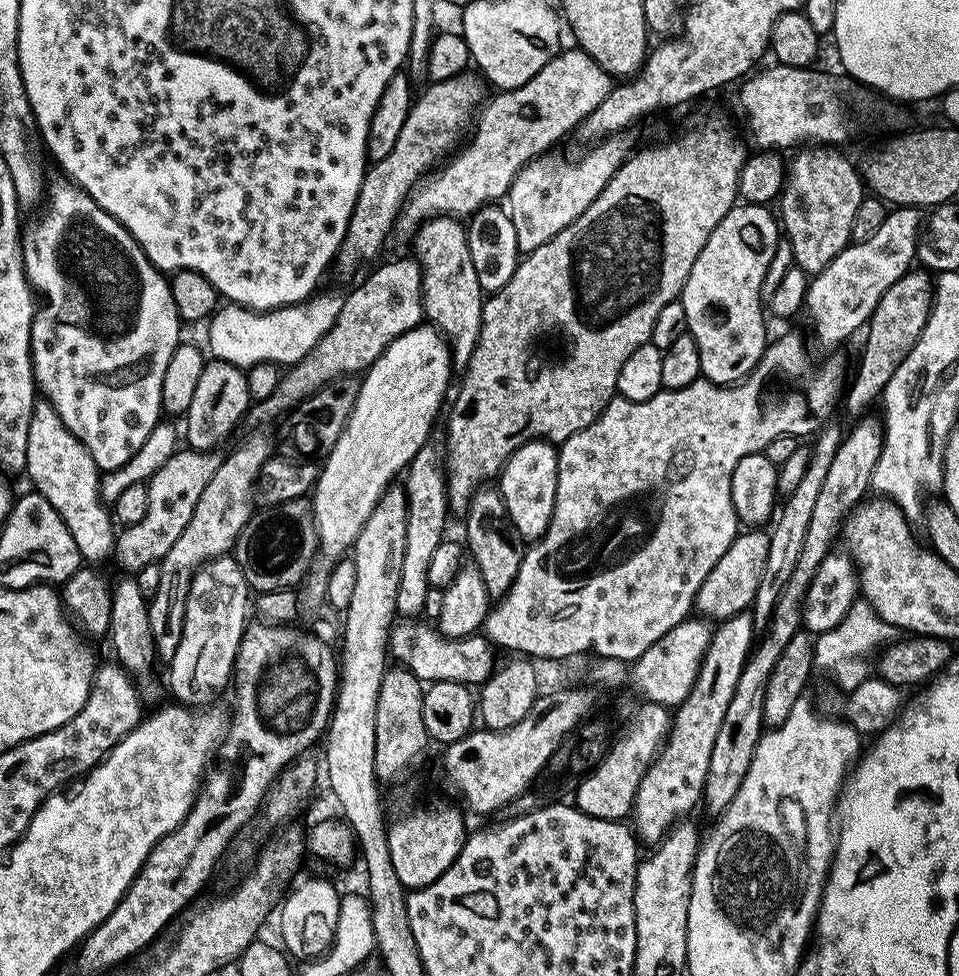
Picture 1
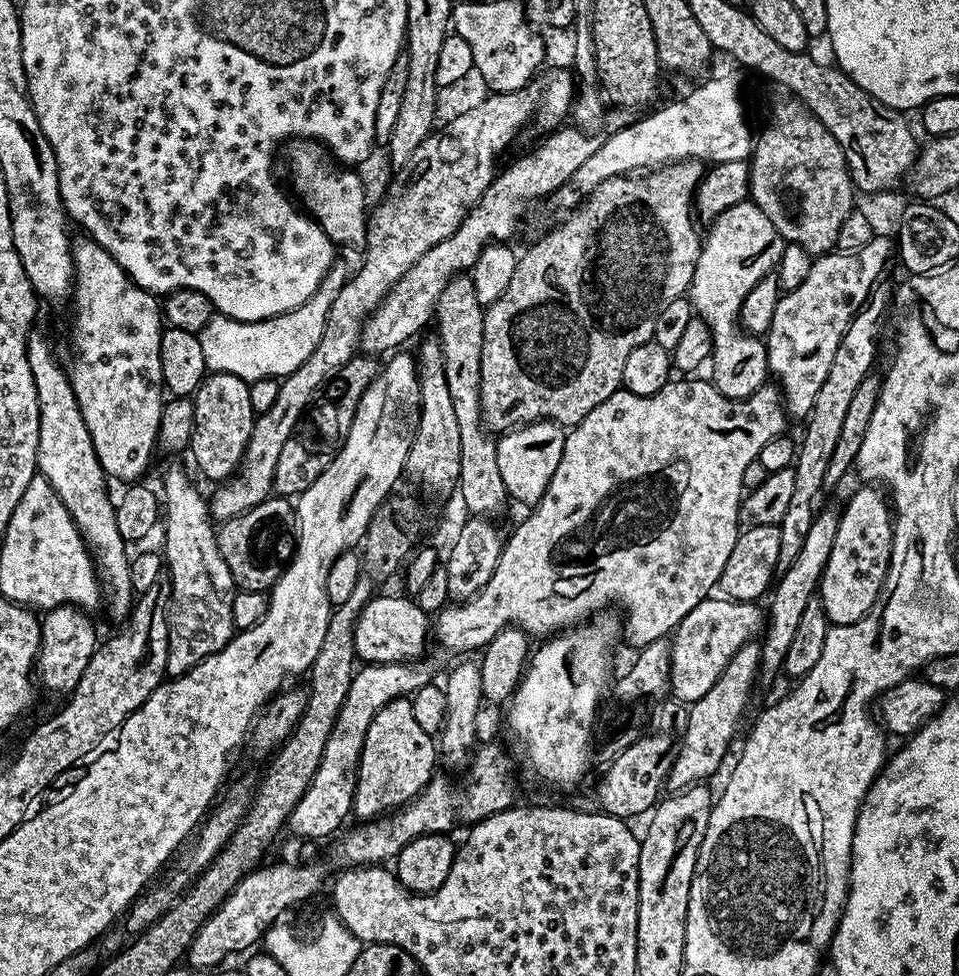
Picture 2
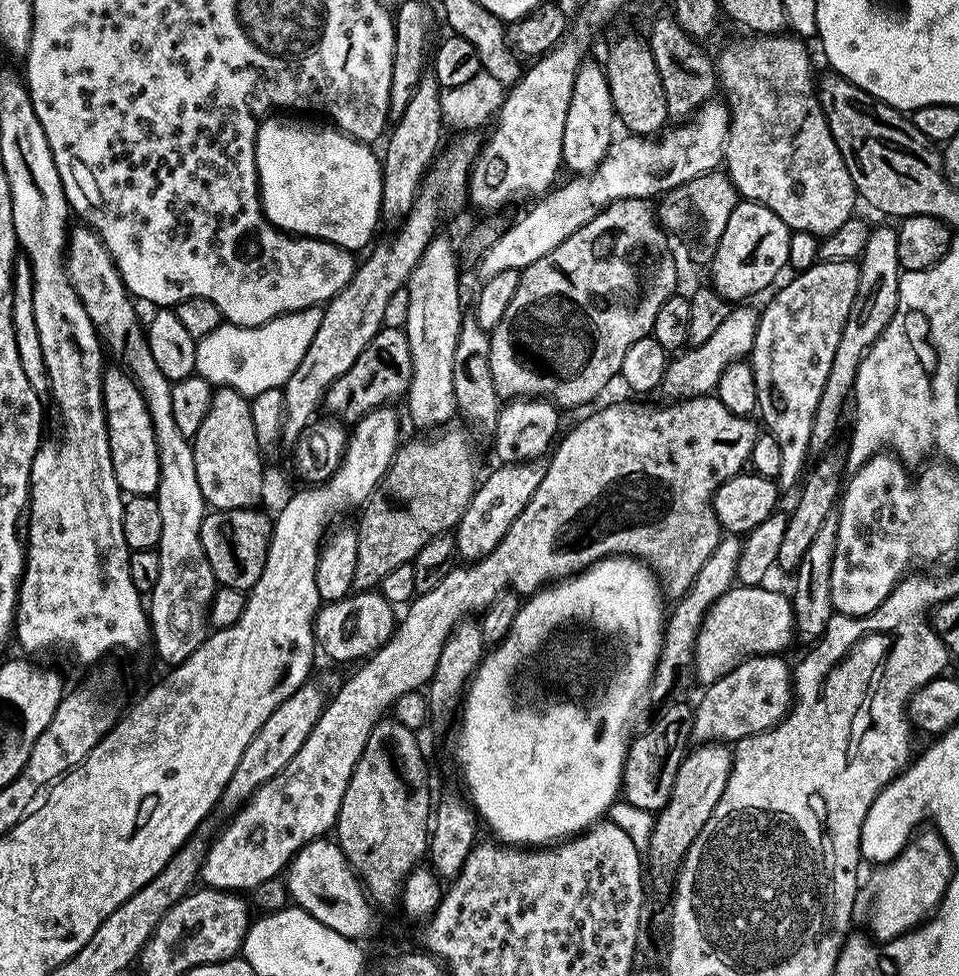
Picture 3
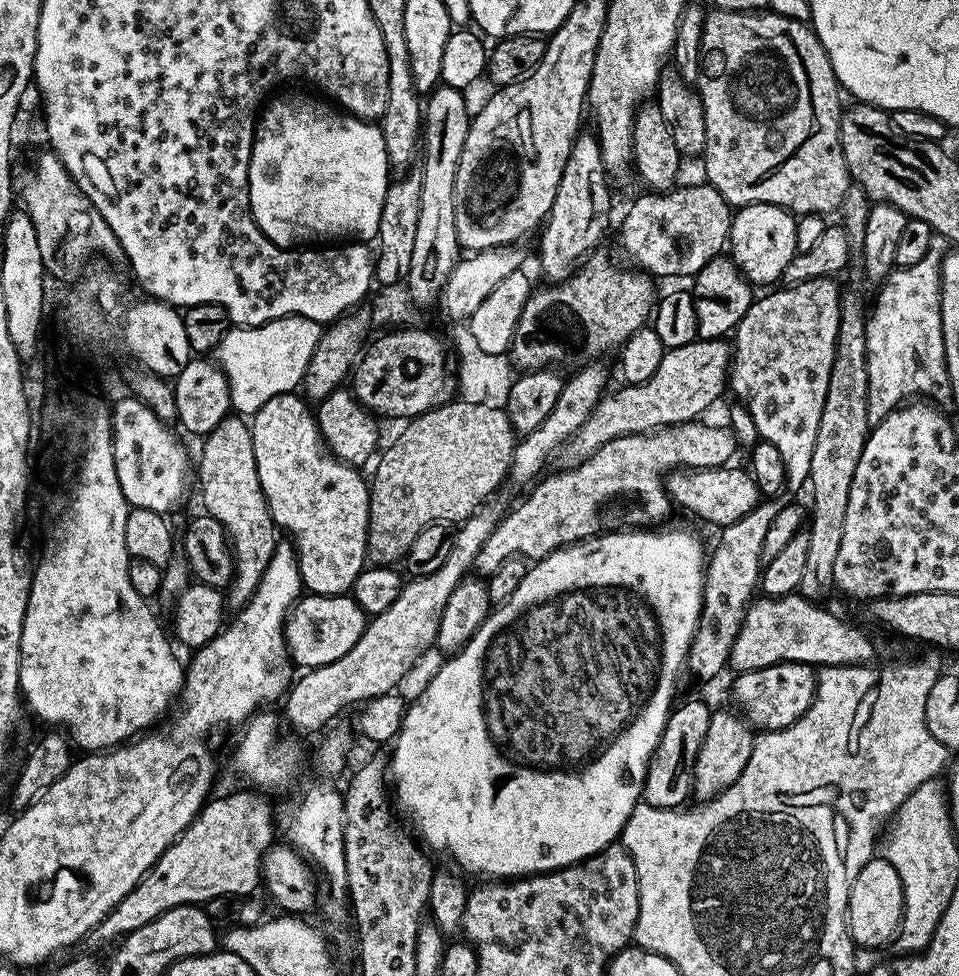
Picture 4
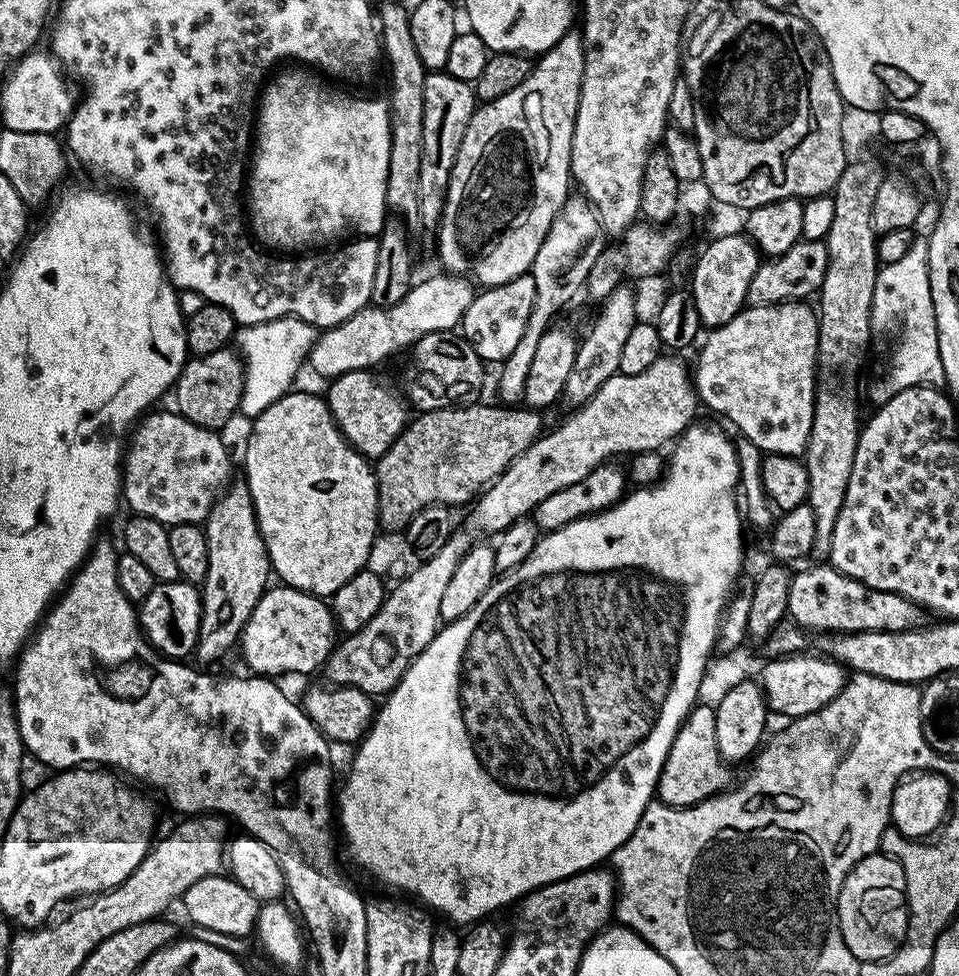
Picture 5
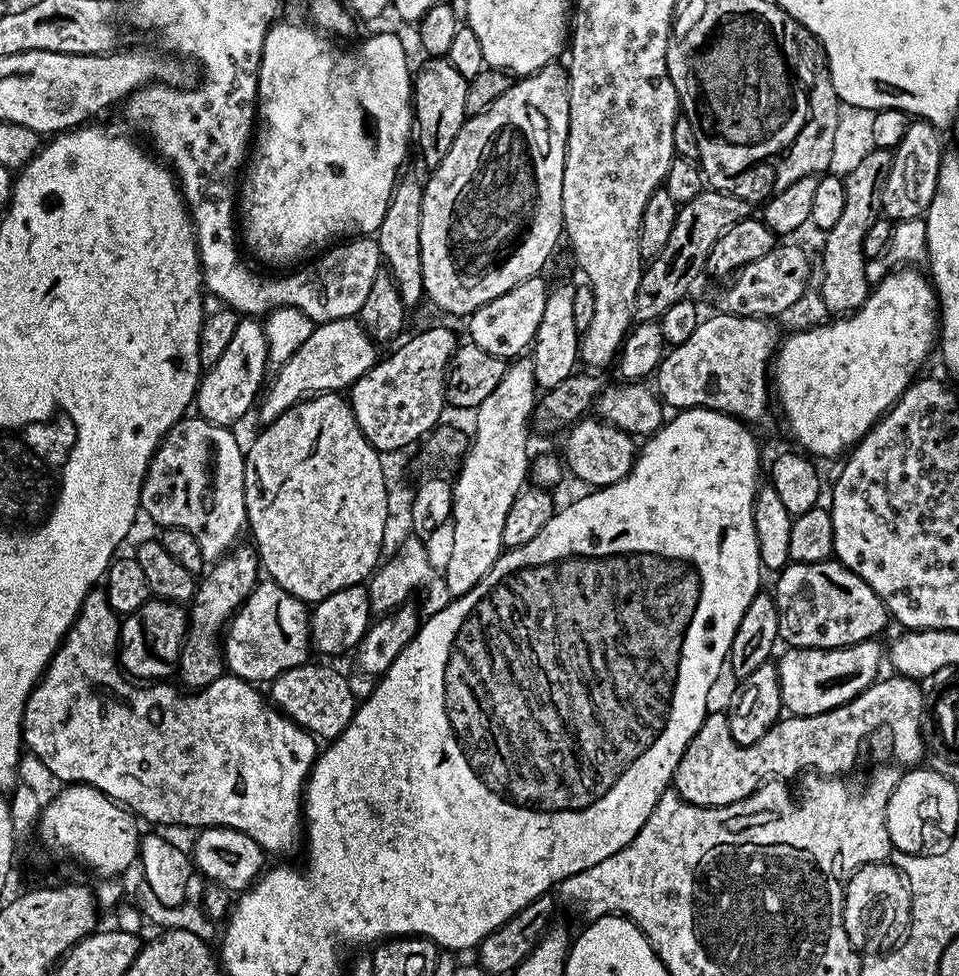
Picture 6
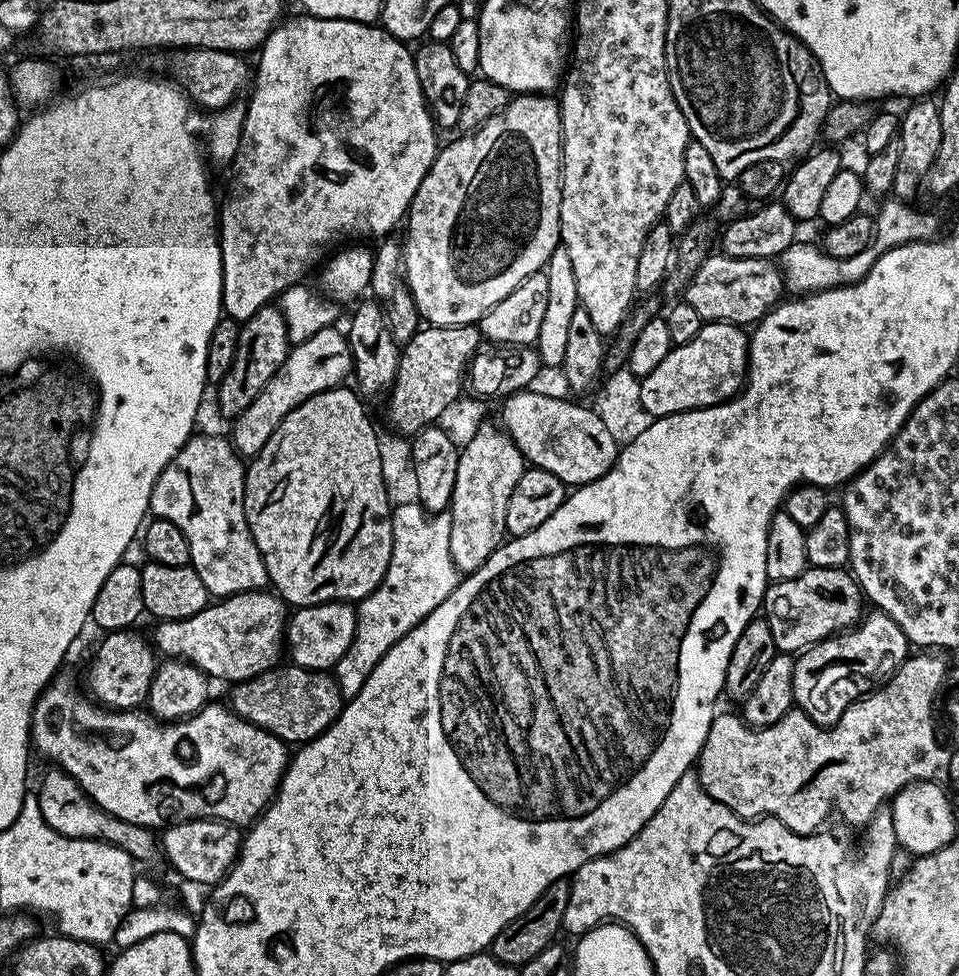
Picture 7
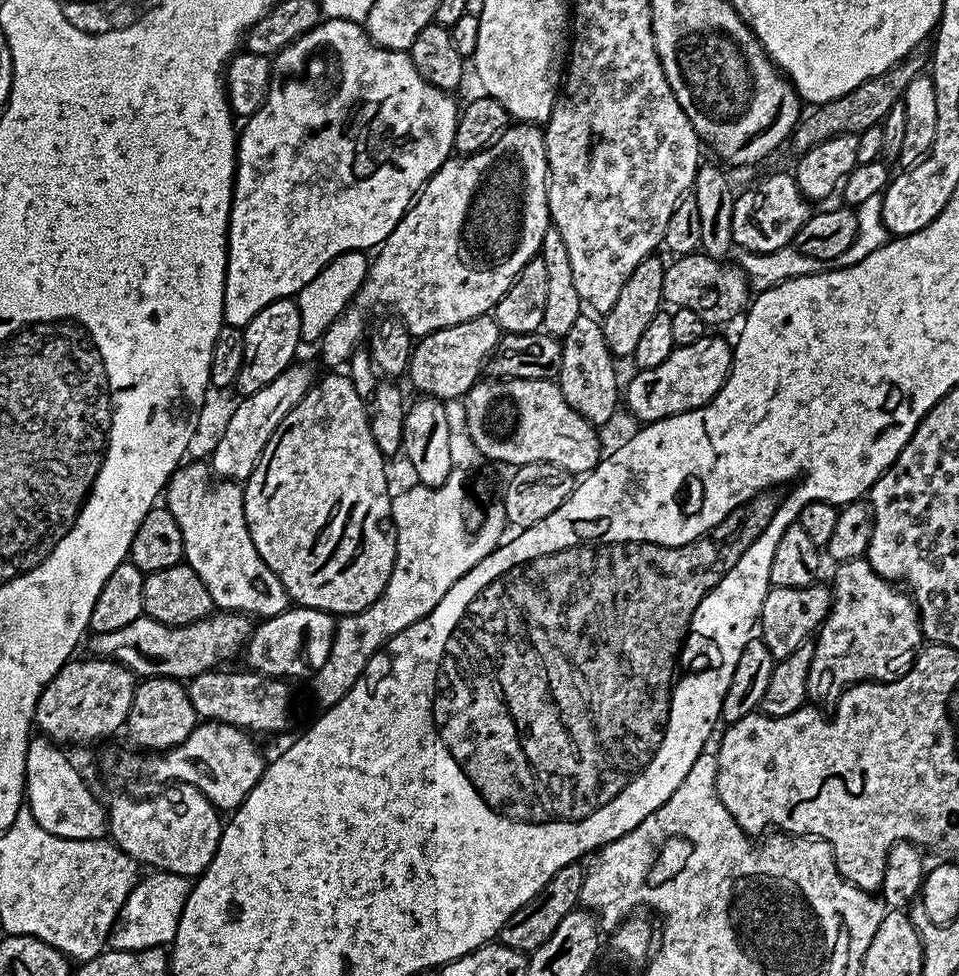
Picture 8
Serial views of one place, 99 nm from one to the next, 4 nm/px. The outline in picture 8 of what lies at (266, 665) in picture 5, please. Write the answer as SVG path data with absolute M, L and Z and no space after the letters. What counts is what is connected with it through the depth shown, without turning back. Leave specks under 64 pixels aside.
M213 611L212 615L193 624L163 624L142 615L122 630L92 632L86 645L93 657L113 660L129 668L137 677L168 676L171 680L187 682L193 676L219 669L227 660L241 655L252 637L254 624L243 612Z

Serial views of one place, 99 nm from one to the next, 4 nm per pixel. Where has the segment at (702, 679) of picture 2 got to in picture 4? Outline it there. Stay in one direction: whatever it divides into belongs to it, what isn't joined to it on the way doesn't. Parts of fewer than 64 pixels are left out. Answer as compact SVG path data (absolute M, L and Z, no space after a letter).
M793 594L790 596L764 596L751 601L744 611L744 621L729 654L727 663L737 673L758 670L775 664L811 664L827 666L829 664L870 664L877 659L876 648L872 640L860 628L851 628L843 624L838 617L819 603L807 600L805 596Z

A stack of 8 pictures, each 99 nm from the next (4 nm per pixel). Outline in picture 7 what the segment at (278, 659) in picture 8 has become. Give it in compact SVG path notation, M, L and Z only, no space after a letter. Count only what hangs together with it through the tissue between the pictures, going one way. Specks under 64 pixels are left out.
M331 600L325 604L311 604L309 608L296 608L287 617L284 644L286 656L289 661L303 668L309 668L315 672L335 669L338 658L350 650L350 642L354 642L354 626L356 625L356 610L351 603L343 600Z

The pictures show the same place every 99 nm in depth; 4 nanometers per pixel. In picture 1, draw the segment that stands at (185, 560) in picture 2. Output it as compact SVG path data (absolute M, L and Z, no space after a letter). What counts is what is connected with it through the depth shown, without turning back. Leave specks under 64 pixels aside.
M225 554L196 569L188 587L182 638L168 668L166 688L185 706L204 706L233 679L236 655L250 616L250 589L235 555Z

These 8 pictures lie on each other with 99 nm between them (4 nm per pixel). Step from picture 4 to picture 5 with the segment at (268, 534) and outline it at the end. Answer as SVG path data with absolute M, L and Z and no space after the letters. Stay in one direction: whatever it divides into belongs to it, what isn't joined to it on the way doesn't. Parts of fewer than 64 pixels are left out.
M233 483L220 493L202 525L208 543L208 565L200 588L202 622L194 656L204 664L218 663L231 648L233 651L239 645L246 622L250 622L250 614L254 614L254 606L258 606L269 587L268 576L273 575L247 483L239 483Z

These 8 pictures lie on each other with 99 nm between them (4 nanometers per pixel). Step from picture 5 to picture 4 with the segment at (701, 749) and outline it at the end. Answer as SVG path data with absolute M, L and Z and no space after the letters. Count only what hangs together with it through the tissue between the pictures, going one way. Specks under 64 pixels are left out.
M699 698L685 704L677 703L668 713L668 721L660 735L656 749L648 762L648 773L644 778L643 803L655 808L679 809L689 799L692 791L692 763L696 761L696 750L706 738L706 726L710 726L713 709Z

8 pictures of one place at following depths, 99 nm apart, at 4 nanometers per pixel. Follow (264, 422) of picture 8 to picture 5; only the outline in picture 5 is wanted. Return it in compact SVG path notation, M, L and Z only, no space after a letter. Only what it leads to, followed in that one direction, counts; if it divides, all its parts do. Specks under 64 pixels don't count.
M439 274L440 276L432 276L429 280L413 283L412 289L406 294L406 298L402 298L402 302L398 302L389 308L377 308L369 306L358 310L350 318L346 318L346 322L336 324L333 328L321 331L316 337L316 345L312 347L308 354L307 363L312 364L312 368L320 376L328 376L327 378L335 378L342 375L343 372L353 372L354 370L362 370L363 368L372 370L383 360L391 358L395 352L411 349L417 340L421 340L426 334L434 334L435 332L450 332L459 329L460 320L466 314L466 310L470 306L474 295L473 281L451 274Z

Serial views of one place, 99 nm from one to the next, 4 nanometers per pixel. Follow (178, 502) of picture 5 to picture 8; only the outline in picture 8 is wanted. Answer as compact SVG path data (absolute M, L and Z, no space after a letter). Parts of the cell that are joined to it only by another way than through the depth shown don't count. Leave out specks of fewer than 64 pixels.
M181 463L166 485L166 506L170 514L174 514L174 522L178 522L182 530L184 560L192 567L194 574L202 578L206 590L210 590L210 598L217 609L243 612L252 618L267 618L282 614L290 607L288 593L274 574L274 570L270 570L270 566L262 562L262 554L258 554L254 538L250 538L244 509L243 487L237 481L217 478L207 463L188 463Z

